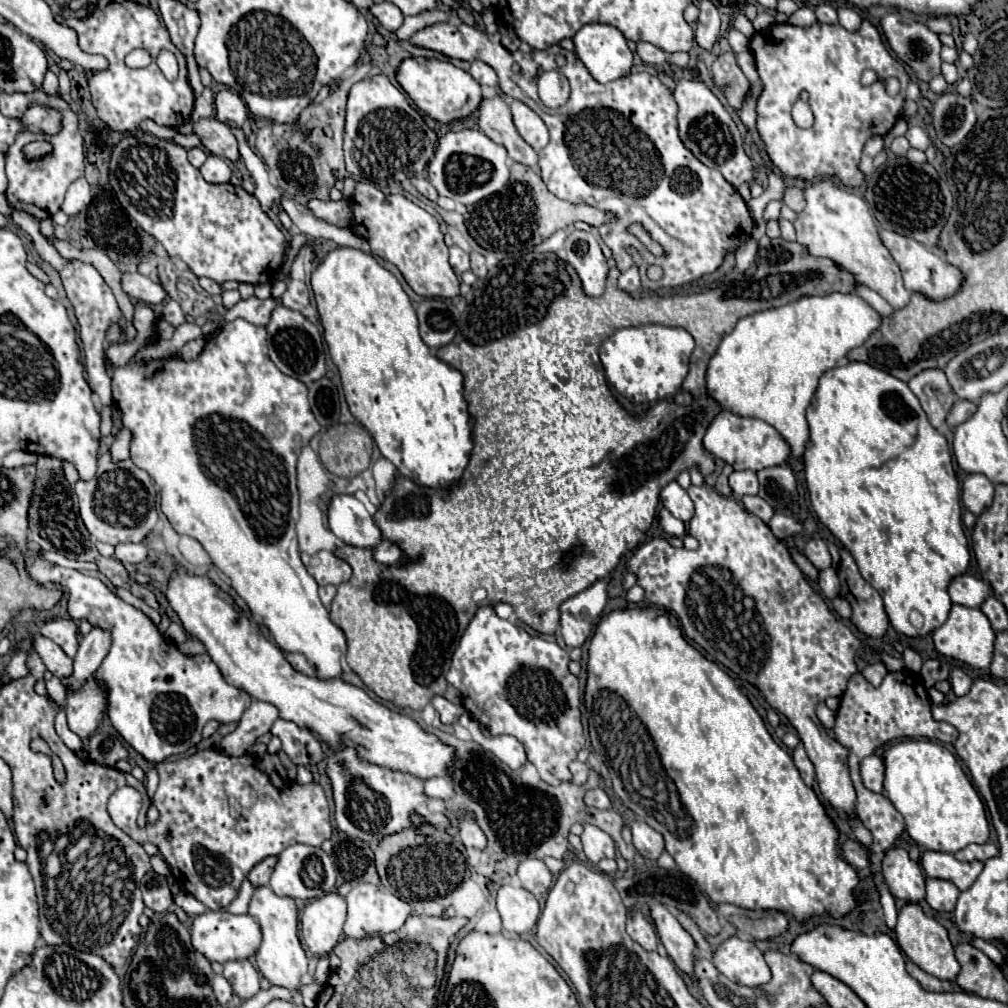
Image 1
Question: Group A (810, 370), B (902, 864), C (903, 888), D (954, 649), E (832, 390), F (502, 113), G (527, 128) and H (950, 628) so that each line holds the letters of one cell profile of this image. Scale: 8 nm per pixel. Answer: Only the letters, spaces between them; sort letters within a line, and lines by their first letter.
A
B C
D H
E
F
G

